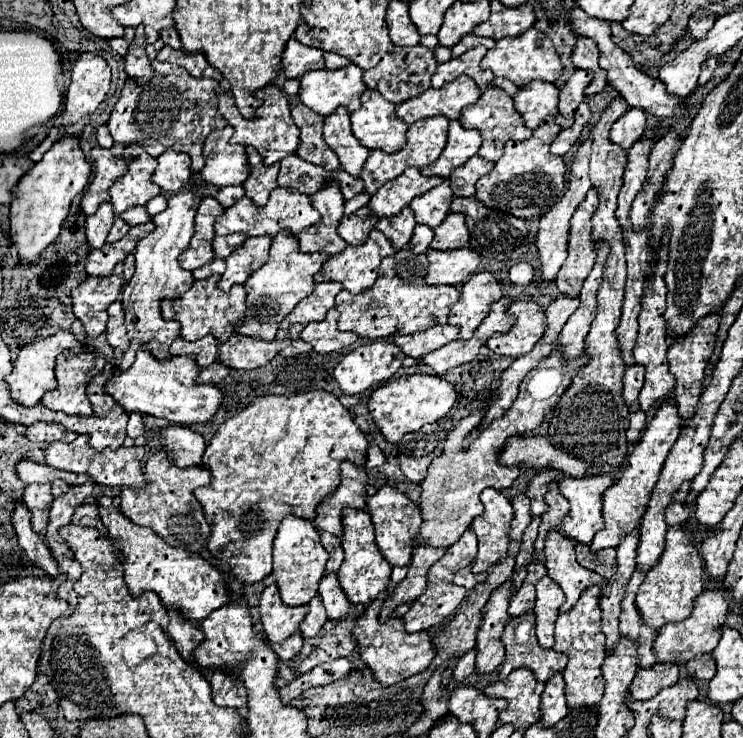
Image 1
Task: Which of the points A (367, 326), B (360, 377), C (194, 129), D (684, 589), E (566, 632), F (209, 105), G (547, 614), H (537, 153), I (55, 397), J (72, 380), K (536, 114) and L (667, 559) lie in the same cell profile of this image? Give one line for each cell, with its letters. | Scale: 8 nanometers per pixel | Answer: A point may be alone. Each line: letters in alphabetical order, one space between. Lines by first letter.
A
B
C F
D L
E
G
H
I J
K

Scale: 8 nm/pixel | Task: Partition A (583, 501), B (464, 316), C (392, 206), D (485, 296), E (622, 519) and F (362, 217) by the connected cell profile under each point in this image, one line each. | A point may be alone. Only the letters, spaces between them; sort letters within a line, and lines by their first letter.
A
B D
C
E
F

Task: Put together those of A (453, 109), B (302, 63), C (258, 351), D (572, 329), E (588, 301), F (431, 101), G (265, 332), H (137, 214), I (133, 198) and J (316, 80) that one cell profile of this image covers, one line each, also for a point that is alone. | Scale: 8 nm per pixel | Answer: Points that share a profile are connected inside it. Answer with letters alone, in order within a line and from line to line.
A F
B
C
D E
G
H
I
J

